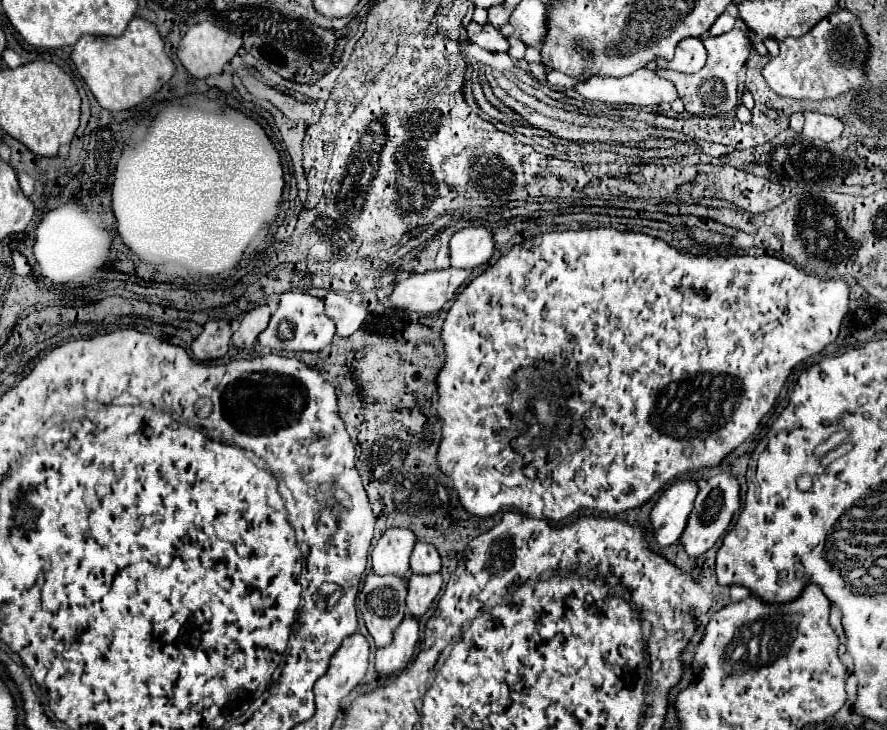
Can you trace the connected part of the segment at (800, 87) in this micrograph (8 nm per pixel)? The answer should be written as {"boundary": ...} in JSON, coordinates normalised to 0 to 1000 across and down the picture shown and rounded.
{"boundary":[[[944,14],[935,19],[935,25],[928,25],[908,49],[880,55],[878,77],[869,79],[869,85],[860,93],[860,107],[880,132],[910,137],[944,134],[975,112],[973,85],[977,79],[977,66],[980,60],[968,27],[955,14]]]}

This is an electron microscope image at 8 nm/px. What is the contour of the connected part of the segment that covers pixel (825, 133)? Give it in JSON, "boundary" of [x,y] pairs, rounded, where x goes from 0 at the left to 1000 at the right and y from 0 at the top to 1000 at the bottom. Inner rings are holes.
{"boundary":[[[905,153],[908,159],[908,173],[905,173],[905,186],[912,192],[928,192],[928,195],[939,195],[948,186],[950,170],[948,164],[921,153]]]}

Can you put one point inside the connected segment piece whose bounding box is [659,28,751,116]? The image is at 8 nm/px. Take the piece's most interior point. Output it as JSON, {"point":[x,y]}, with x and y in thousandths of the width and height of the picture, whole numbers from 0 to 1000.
{"point":[803,125]}

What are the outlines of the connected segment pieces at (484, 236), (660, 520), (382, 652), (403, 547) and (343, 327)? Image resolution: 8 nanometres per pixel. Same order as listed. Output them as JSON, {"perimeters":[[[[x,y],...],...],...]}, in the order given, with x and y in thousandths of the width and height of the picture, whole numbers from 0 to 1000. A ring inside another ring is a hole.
{"perimeters":[[[[522,312],[508,326],[508,364],[513,367],[538,367],[551,359],[558,342],[556,321],[545,312]]],[[[763,658],[741,685],[734,715],[743,748],[756,748],[770,732],[775,710],[781,699],[788,666],[781,658]]],[[[457,844],[457,849],[448,858],[448,866],[443,866],[443,882],[434,888],[425,888],[423,915],[430,926],[443,926],[445,921],[452,921],[466,901],[468,885],[472,877],[472,855],[466,849],[466,844]]],[[[439,723],[430,732],[421,759],[418,773],[423,786],[448,786],[457,792],[461,781],[461,762],[466,756],[468,734],[459,723]]],[[[371,400],[366,405],[366,430],[378,441],[382,460],[396,460],[409,444],[414,422],[409,416],[396,414],[389,405]]]]}

